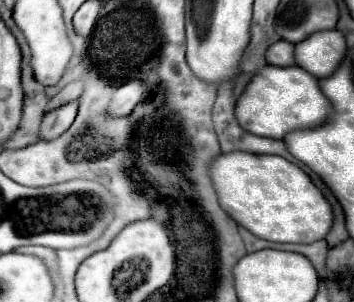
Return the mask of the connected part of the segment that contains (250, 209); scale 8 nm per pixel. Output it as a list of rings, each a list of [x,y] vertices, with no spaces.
[[[223,153],[211,163],[211,179],[221,207],[253,235],[273,243],[313,243],[333,227],[333,209],[309,175],[279,155]]]

